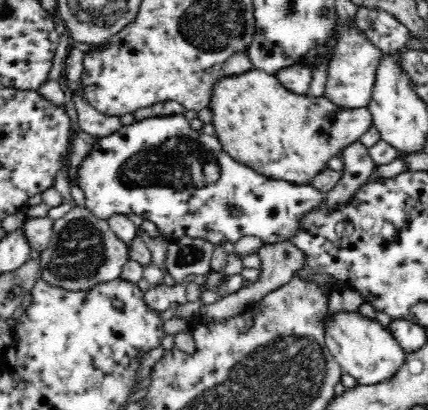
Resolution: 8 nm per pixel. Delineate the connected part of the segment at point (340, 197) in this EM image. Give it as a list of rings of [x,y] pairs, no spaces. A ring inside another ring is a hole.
[[[359,142],[343,146],[338,151],[343,169],[339,183],[325,194],[326,203],[330,209],[341,207],[343,203],[349,203],[353,193],[369,179],[377,165],[369,158],[367,147]]]

